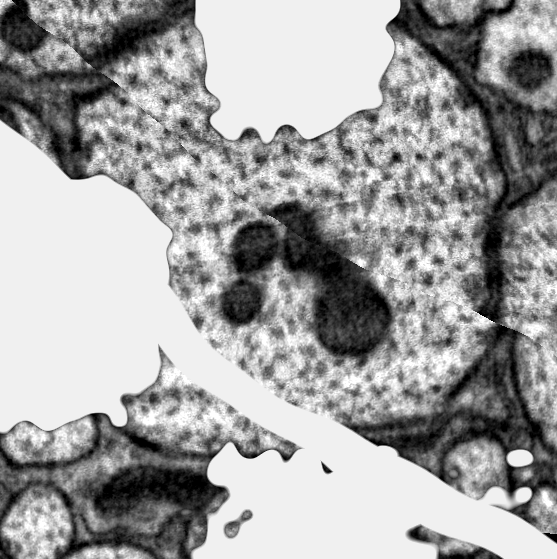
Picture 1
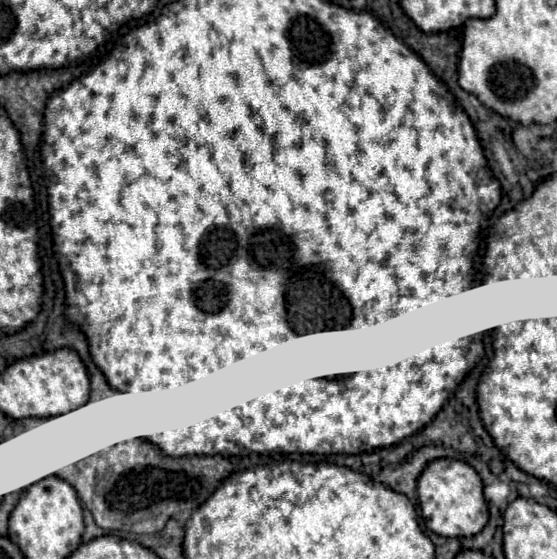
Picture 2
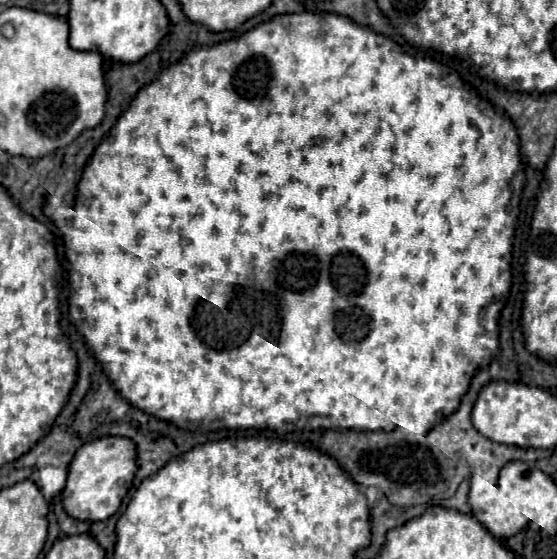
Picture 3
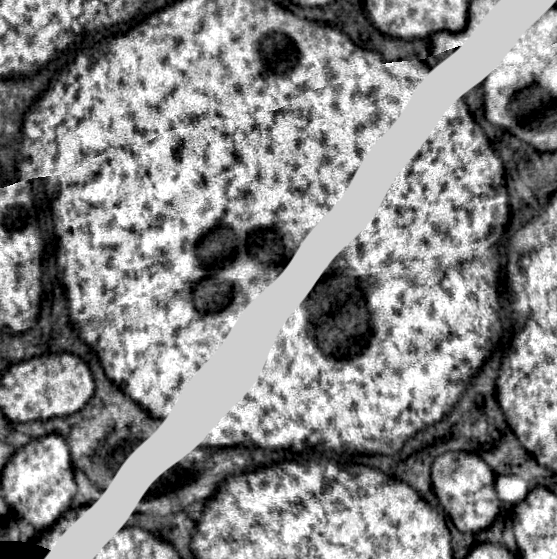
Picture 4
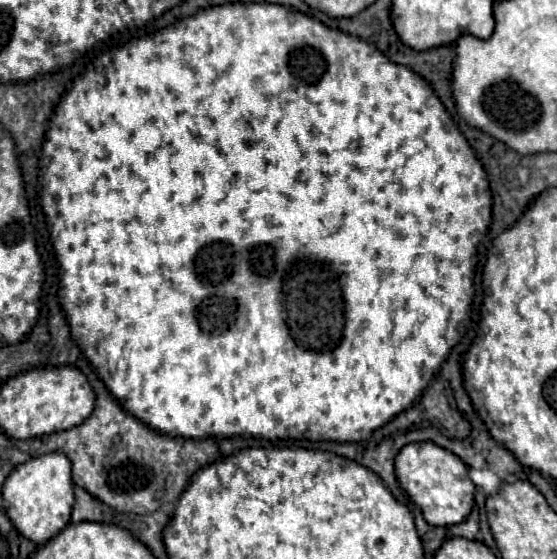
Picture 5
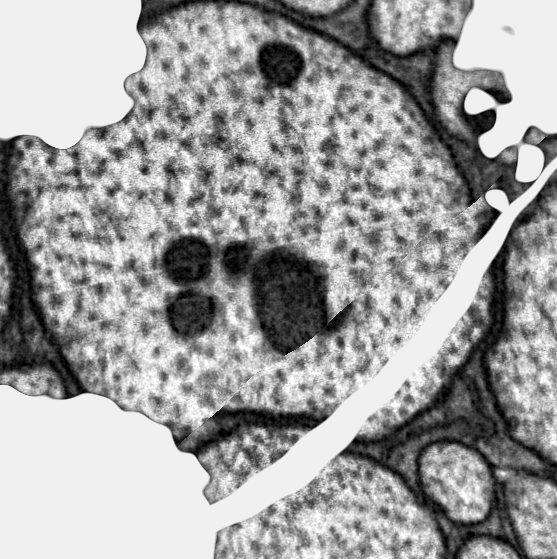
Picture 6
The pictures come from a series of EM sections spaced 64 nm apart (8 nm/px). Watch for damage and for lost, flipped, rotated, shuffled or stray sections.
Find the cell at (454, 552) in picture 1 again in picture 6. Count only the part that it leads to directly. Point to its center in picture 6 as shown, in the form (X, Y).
(453, 475)

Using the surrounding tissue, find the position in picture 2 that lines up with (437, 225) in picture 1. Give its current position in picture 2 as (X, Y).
(426, 239)

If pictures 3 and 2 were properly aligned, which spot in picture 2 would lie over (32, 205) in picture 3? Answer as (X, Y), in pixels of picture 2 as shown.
(507, 199)

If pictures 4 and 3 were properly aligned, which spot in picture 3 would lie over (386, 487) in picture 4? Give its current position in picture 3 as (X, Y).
(194, 463)

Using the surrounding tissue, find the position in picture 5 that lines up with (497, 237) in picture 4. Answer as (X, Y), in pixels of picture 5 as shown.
(480, 238)

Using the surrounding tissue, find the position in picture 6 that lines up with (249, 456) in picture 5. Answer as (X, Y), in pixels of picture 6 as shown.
(252, 433)

